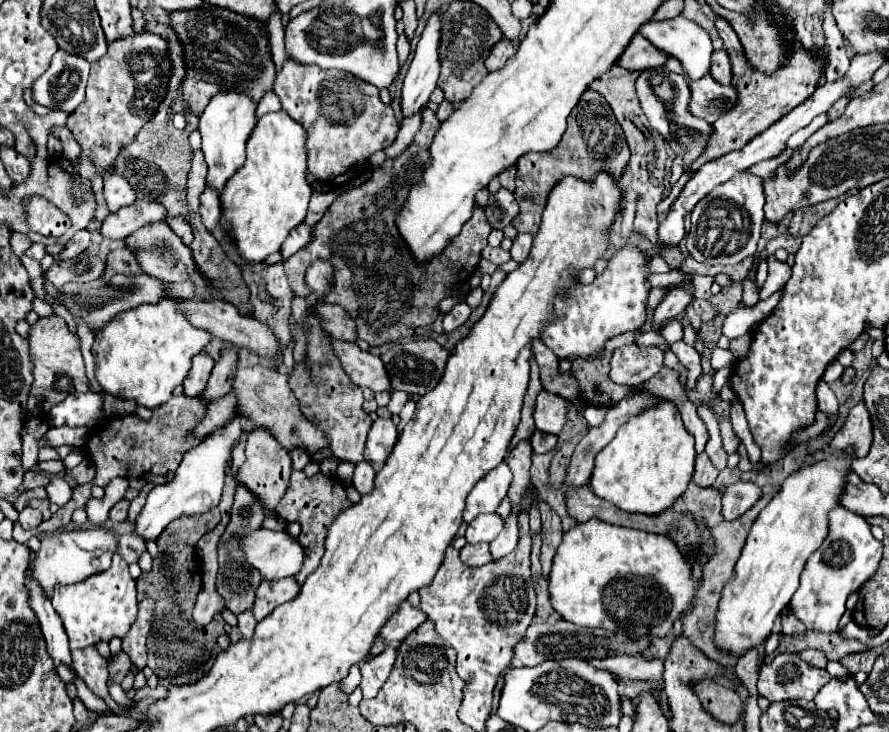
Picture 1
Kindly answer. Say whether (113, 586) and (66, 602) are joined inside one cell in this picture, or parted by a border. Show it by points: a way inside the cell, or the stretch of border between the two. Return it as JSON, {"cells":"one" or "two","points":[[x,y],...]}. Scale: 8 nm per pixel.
{"cells":"one","points":[[92,601]]}

